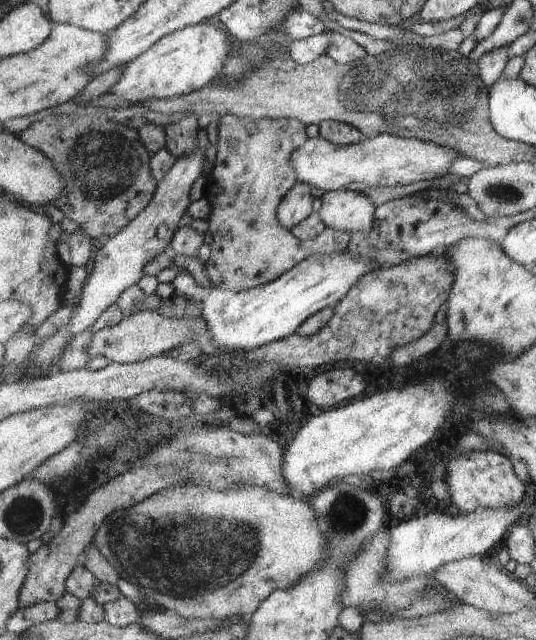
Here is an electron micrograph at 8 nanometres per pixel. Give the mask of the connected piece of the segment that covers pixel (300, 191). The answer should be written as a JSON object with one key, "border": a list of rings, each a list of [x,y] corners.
{"border":[[[299,182],[279,206],[279,218],[287,229],[293,230],[314,214],[314,199],[309,184]]]}

